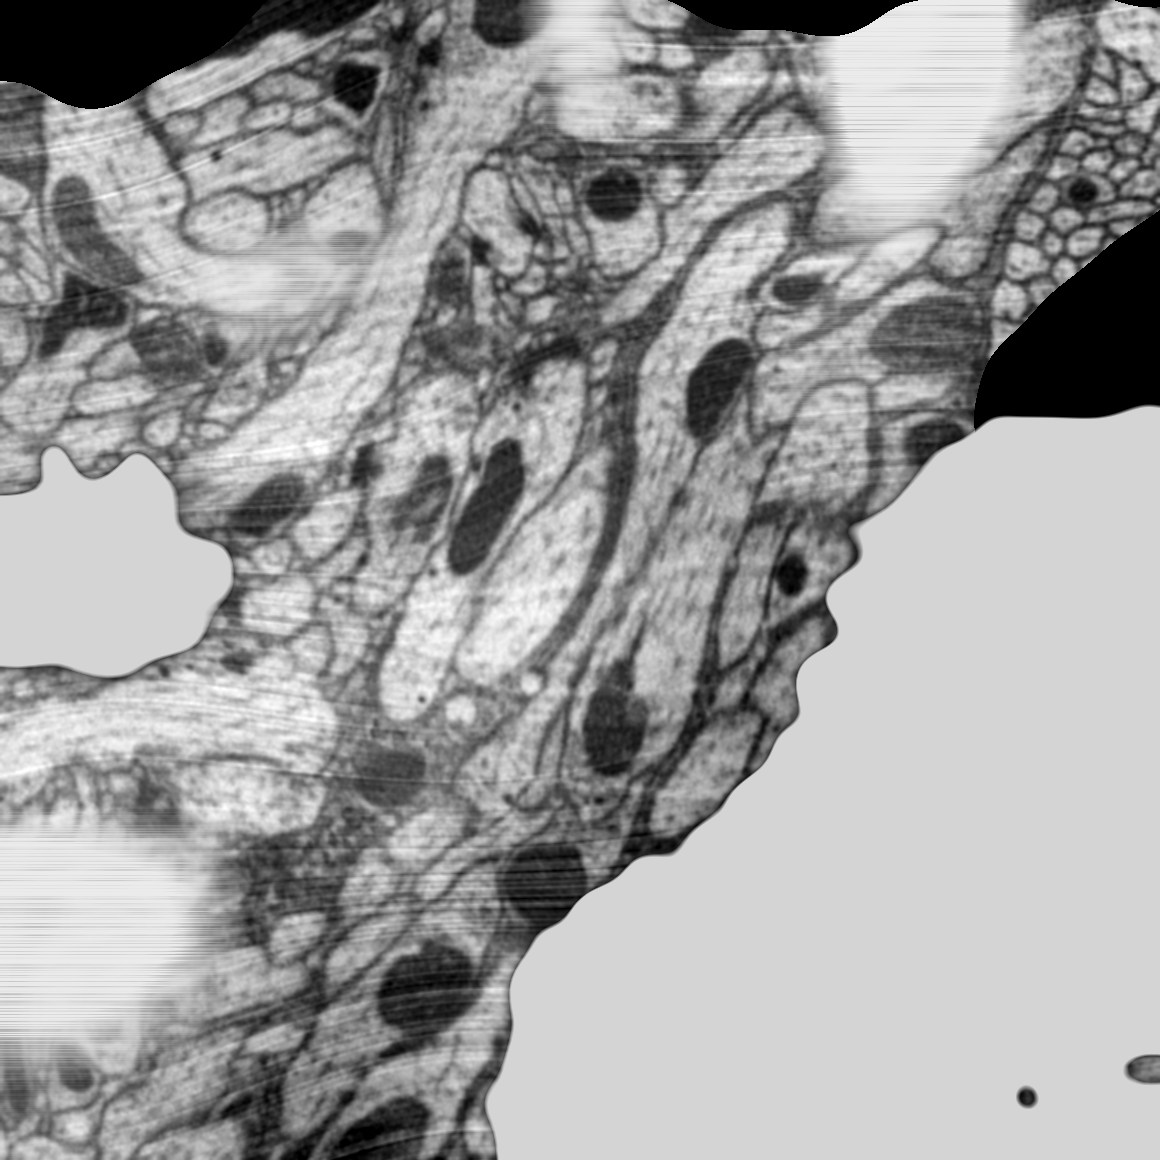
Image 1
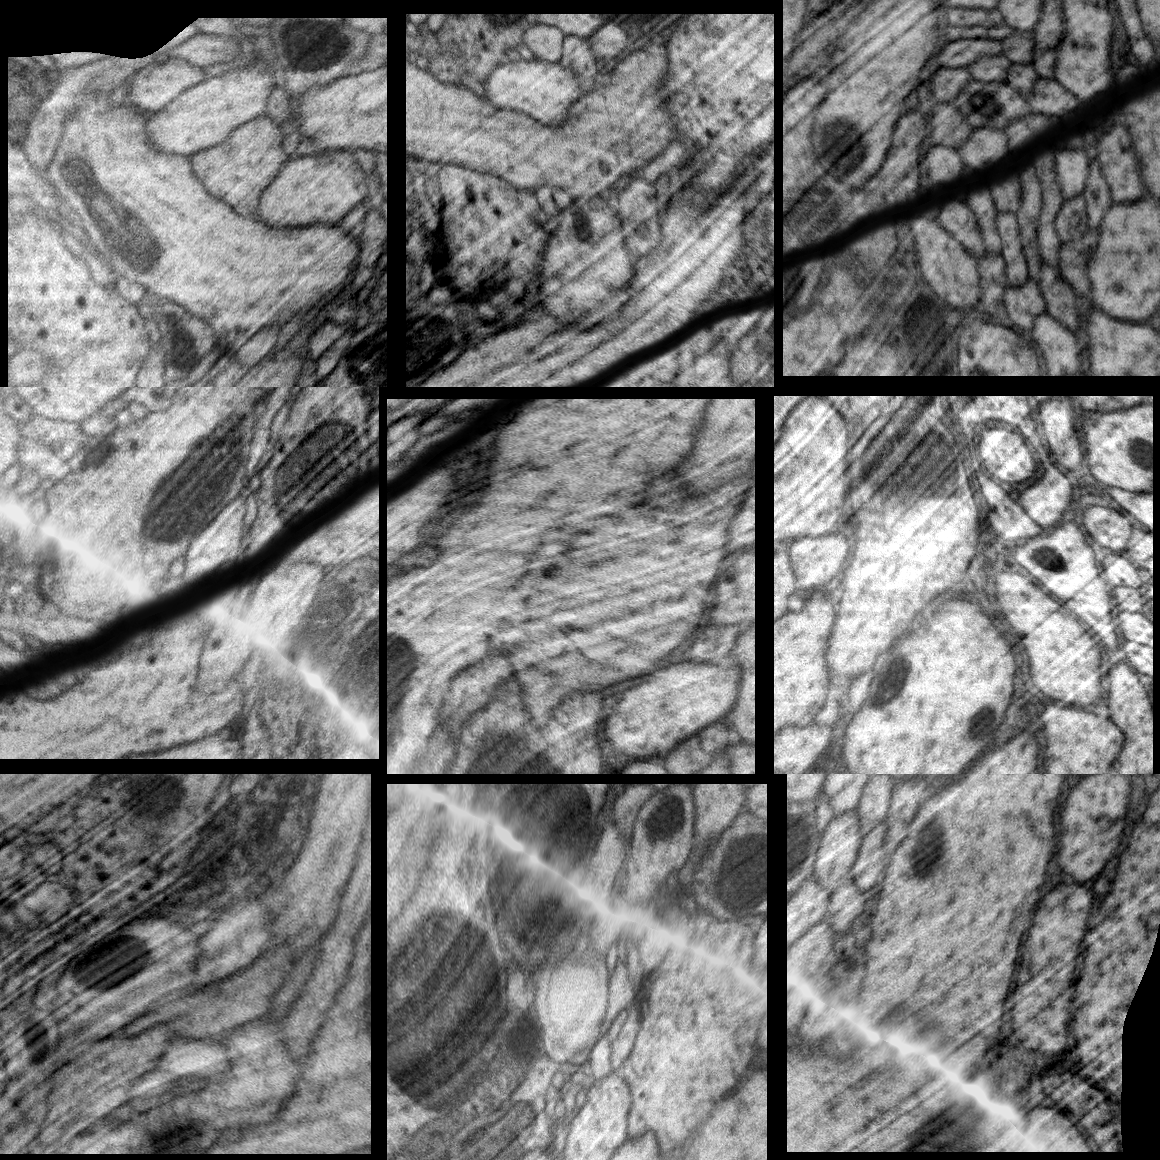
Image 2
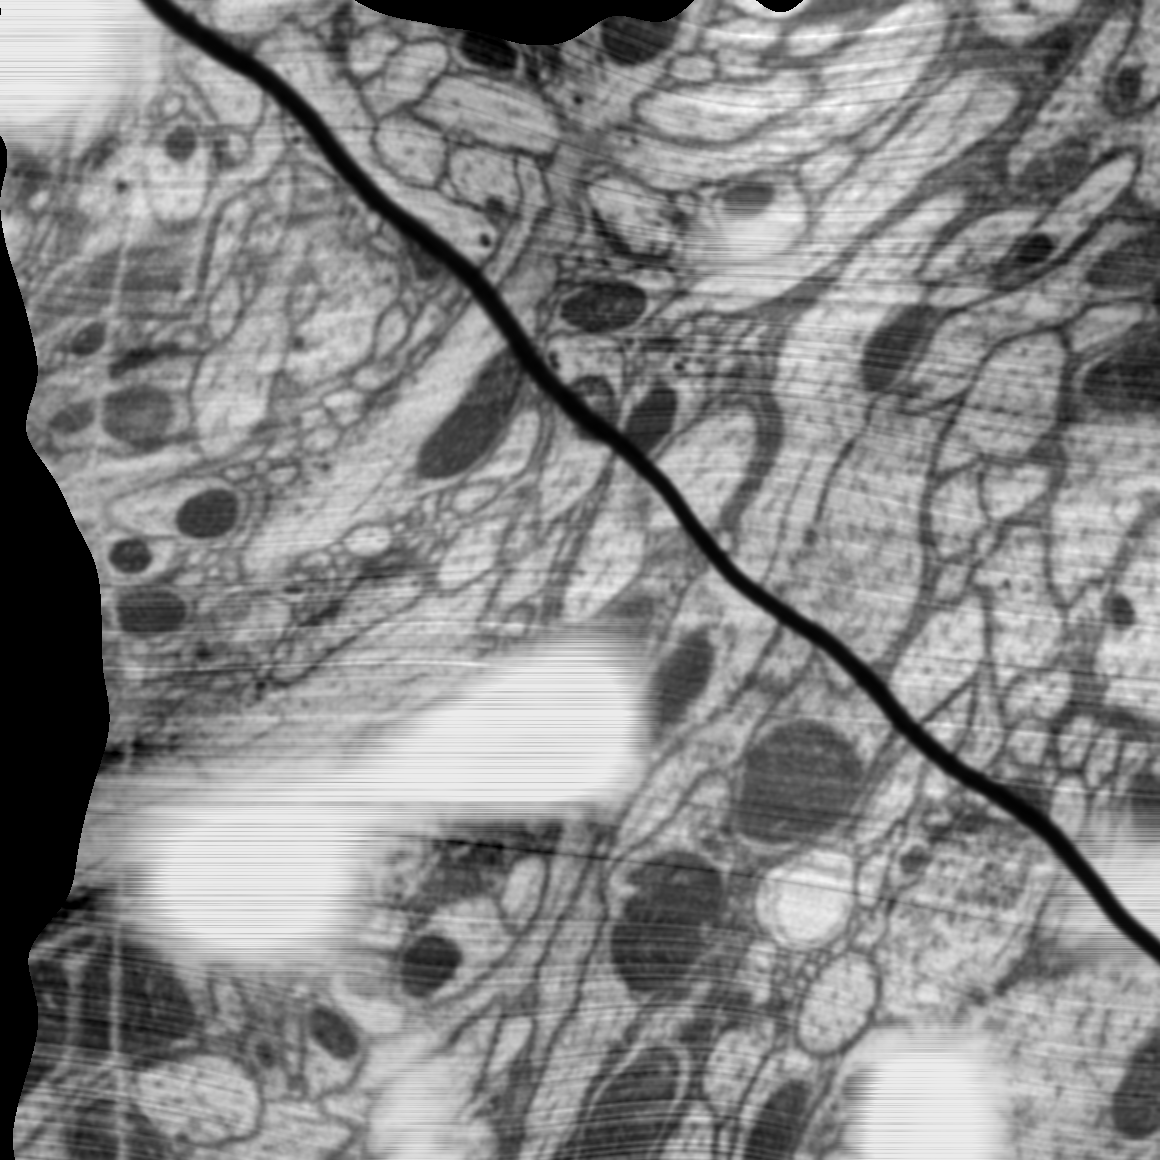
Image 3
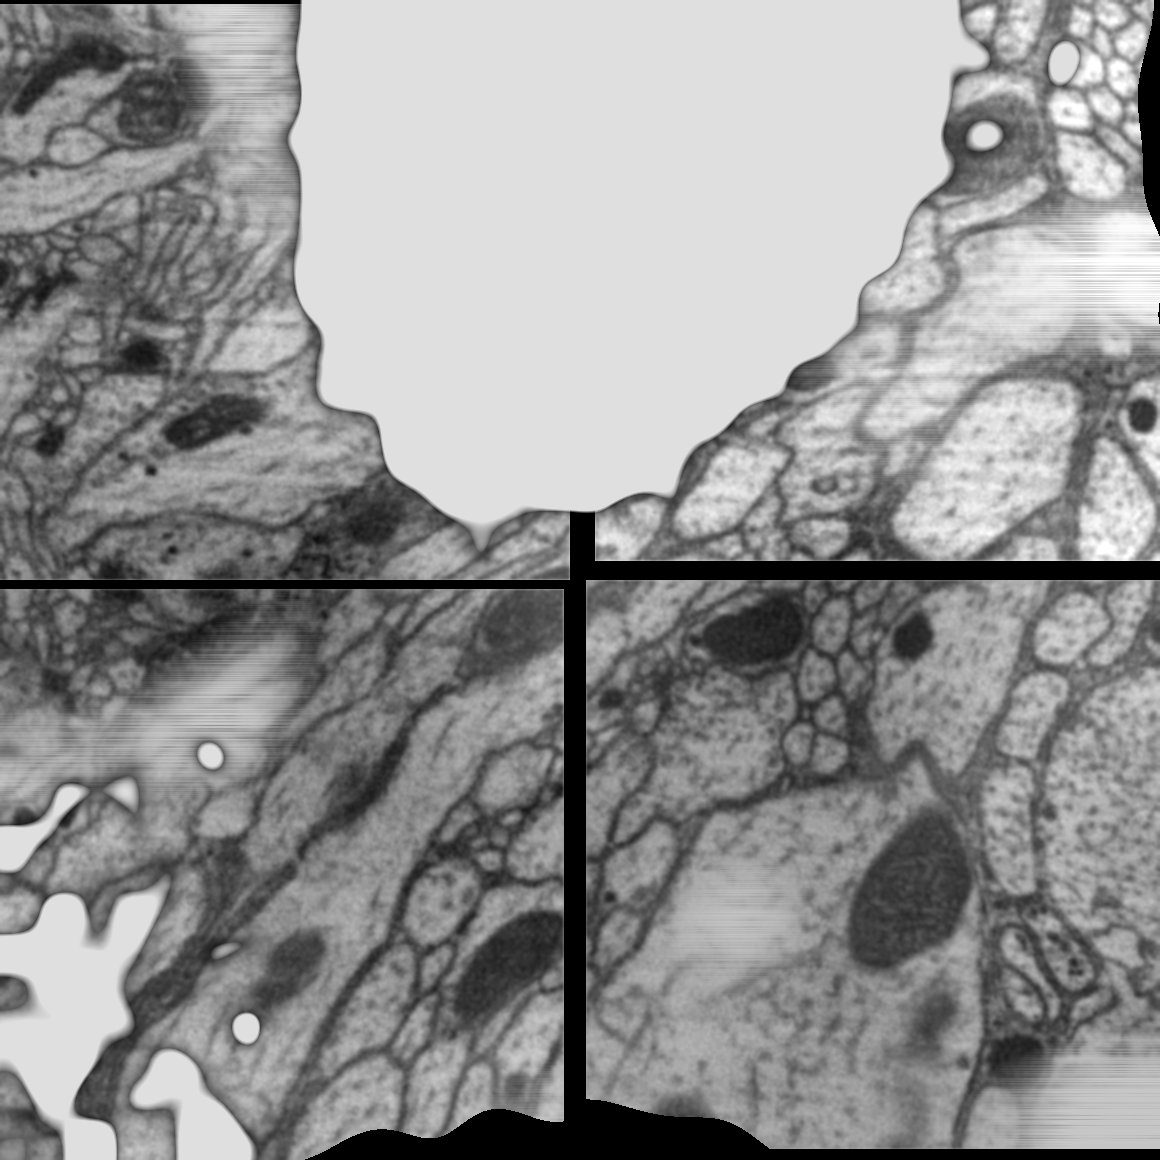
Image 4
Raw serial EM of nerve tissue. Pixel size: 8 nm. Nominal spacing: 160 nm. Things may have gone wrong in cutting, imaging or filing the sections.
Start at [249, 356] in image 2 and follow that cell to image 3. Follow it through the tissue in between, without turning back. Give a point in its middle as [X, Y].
[537, 195]

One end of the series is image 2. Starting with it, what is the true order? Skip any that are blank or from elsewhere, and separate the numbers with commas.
2, 3, 1, 4

